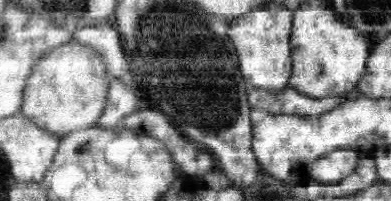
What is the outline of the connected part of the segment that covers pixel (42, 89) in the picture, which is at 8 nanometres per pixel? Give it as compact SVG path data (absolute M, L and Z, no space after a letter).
M75 39L70 40L63 43L63 47L53 47L47 57L34 64L33 72L26 80L22 114L63 139L78 129L98 125L99 117L107 107L110 81L98 52Z

